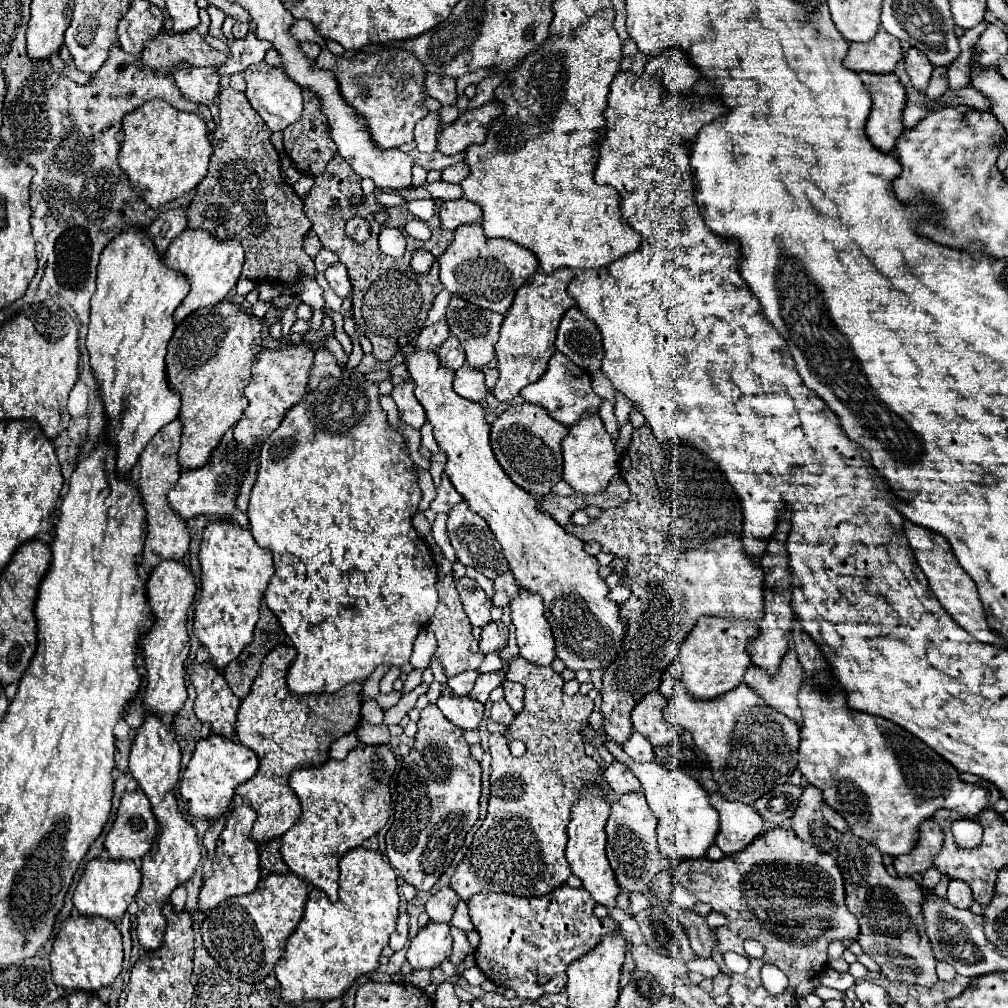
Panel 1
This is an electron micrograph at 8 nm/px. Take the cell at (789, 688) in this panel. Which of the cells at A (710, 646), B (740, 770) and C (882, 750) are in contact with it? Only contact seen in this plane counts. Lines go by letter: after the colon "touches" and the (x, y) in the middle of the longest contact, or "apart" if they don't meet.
A: touches (745, 671)
B: touches (771, 707)
C: touches (798, 705)

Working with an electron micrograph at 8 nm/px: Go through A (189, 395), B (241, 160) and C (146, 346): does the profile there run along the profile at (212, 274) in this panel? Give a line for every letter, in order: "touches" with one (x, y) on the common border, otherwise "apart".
A: touches (198, 309)
B: touches (223, 240)
C: touches (188, 285)

